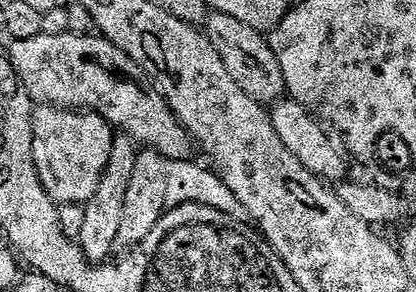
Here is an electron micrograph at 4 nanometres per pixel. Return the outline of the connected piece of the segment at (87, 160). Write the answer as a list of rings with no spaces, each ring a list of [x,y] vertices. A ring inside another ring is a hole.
[[[44,107],[35,114],[32,130],[36,136],[36,166],[50,199],[60,207],[88,205],[99,191],[112,160],[113,126],[91,111]]]

